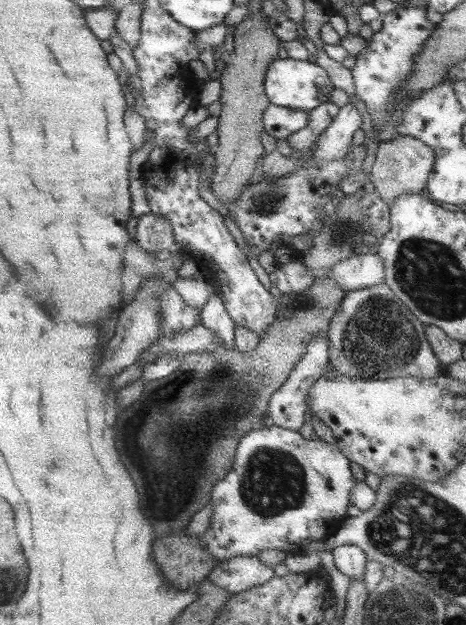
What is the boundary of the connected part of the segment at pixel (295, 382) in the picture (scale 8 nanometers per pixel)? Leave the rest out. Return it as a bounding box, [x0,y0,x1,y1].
[268,334,332,432]

